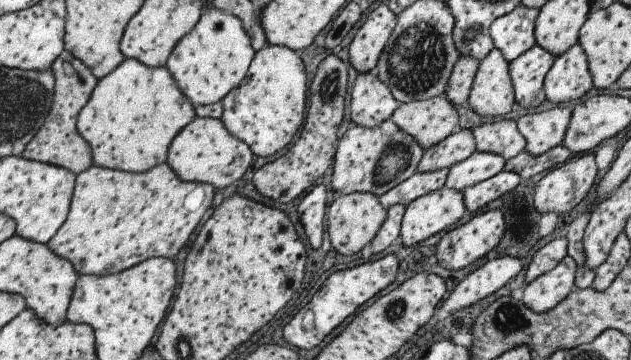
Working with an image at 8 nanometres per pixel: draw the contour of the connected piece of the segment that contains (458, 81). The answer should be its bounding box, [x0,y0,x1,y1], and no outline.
[445,56,480,106]

